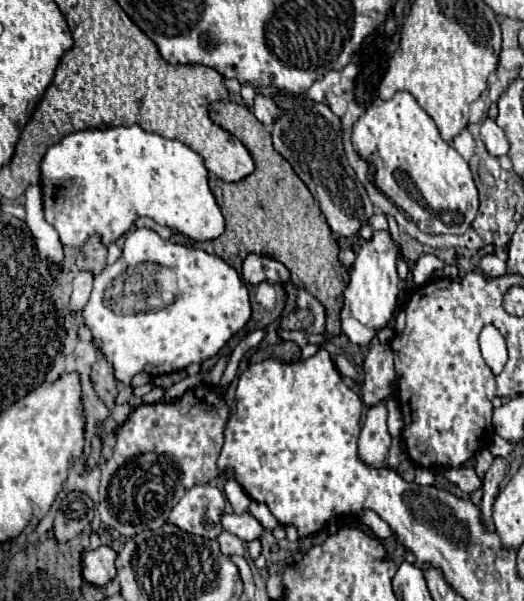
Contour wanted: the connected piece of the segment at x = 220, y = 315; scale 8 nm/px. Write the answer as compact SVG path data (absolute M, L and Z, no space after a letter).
M140 228L126 236L122 256L116 264L106 266L106 270L94 278L94 290L82 316L94 336L94 344L112 364L116 380L130 384L136 372L148 372L150 376L170 374L184 370L192 362L202 364L214 356L248 322L250 300L248 288L238 272L220 256L172 244L154 230Z

